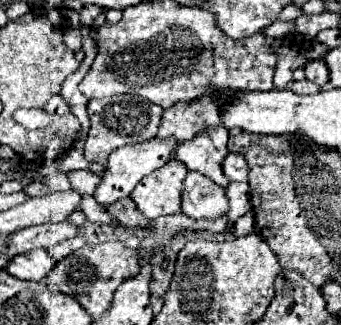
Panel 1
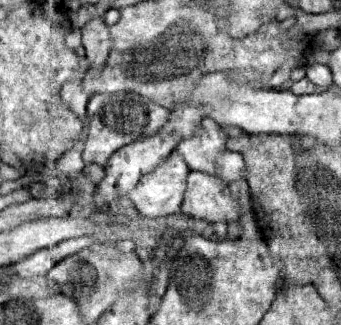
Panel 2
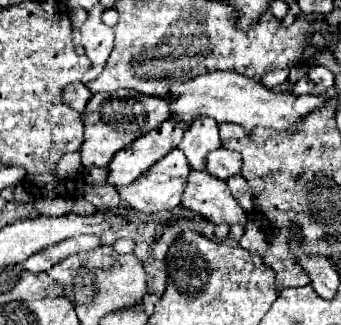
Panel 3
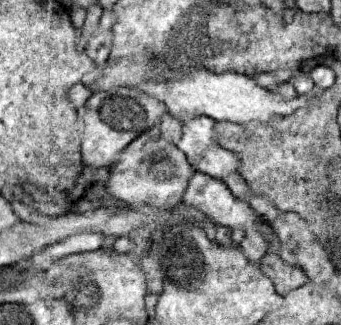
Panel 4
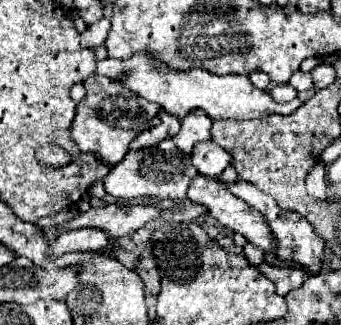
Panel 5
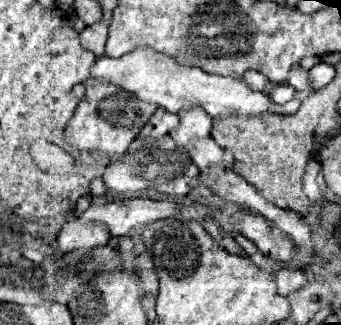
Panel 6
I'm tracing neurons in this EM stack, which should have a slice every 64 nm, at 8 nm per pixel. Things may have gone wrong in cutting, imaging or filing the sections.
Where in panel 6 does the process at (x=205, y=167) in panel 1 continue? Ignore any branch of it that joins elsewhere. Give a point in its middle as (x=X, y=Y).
(x=194, y=122)

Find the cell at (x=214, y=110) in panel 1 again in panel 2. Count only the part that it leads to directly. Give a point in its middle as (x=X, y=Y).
(x=184, y=120)

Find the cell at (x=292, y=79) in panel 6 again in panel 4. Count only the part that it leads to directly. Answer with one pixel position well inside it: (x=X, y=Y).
(x=304, y=84)

